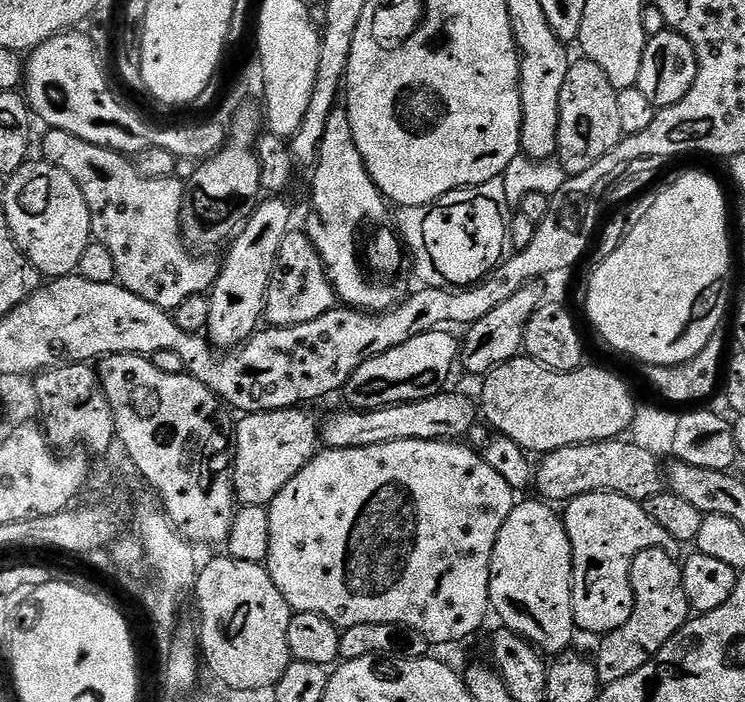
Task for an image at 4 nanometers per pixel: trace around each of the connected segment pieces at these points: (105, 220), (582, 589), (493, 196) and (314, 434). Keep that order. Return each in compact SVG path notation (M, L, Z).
M48 128L45 133L43 159L58 166L58 170L66 170L66 174L70 174L74 182L78 182L78 190L82 190L86 206L92 215L92 235L95 243L110 250L114 257L116 280L123 288L165 310L175 310L182 306L182 302L186 302L186 298L211 293L213 284L220 277L221 265L217 261L215 264L212 260L199 260L188 253L190 248L180 227L180 215L186 199L185 181L175 178L145 178L139 167L133 161L132 164L128 161L131 159L125 153L91 144L74 134L66 134L66 130Z
M591 492L567 501L565 512L562 512L564 528L568 531L572 547L572 609L577 629L583 632L600 632L607 634L626 626L634 606L634 594L630 586L630 566L634 558L647 548L661 548L673 554L681 551L682 545L670 538L650 514L646 514L643 503L631 500L617 492Z
M503 179L491 180L473 188L459 188L433 204L423 204L413 208L400 208L395 213L394 223L406 245L407 251L416 259L423 283L430 288L441 287L442 282L456 290L471 288L485 280L500 267L510 244L510 224L504 220L508 208L508 188Z
M303 407L287 408L277 412L250 412L241 415L239 419L234 428L232 469L236 498L244 506L267 506L279 494L282 486L286 486L286 482L290 482L290 478L294 478L294 474L298 474L298 470L307 466L316 457L317 452L321 451L322 428L318 420L316 424L315 418Z

